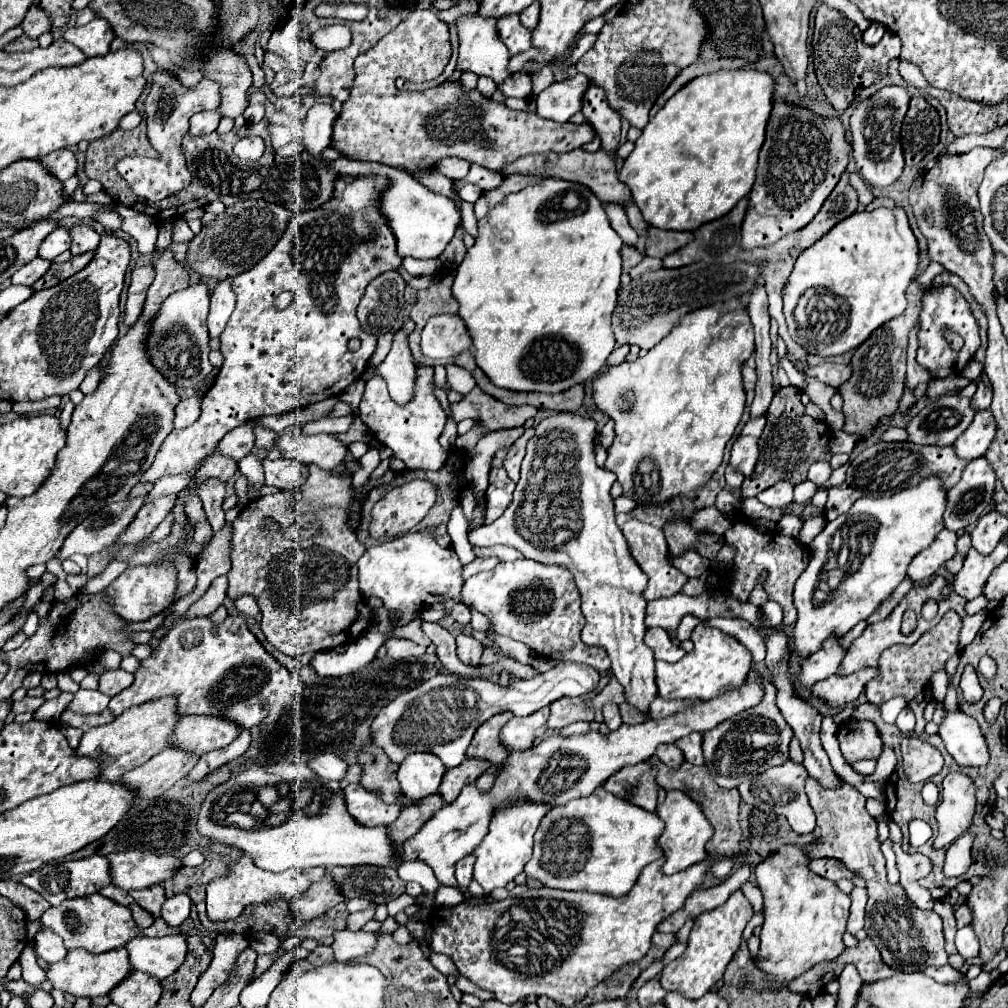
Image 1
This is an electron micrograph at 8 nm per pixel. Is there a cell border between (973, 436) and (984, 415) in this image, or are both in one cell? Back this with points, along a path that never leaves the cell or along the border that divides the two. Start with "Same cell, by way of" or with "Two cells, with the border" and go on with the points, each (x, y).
Same cell, by way of (977, 424)

